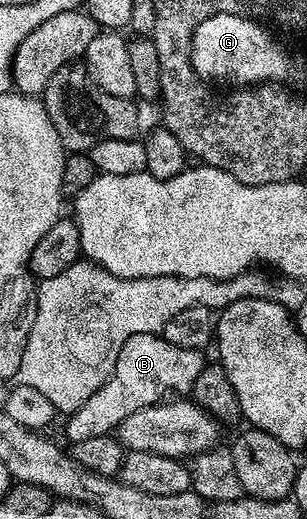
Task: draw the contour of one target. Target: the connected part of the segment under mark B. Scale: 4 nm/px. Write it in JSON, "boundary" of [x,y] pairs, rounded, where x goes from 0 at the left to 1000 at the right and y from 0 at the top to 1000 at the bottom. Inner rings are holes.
{"boundary":[[[456,642],[427,645],[375,692],[375,715],[336,738],[336,746],[300,751],[280,763],[270,784],[221,798],[212,834],[228,852],[270,846],[309,846],[309,838],[358,840],[414,800],[466,792],[515,773],[541,771],[554,761],[616,761],[629,755],[635,730],[648,715],[674,701],[671,682],[651,672],[570,669],[534,645]]]}

